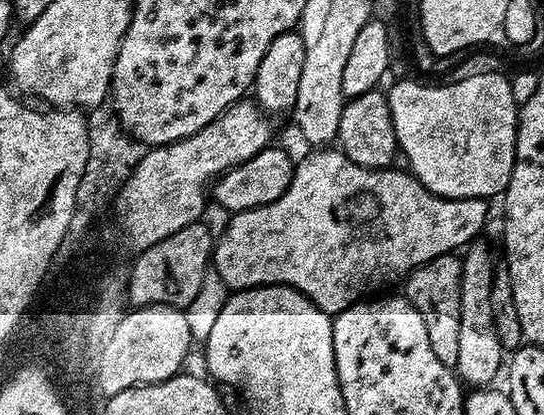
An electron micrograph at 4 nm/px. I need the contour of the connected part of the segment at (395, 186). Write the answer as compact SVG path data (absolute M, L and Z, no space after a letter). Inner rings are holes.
M321 147L316 151L309 151L309 154L302 161L296 162L290 186L283 191L281 197L275 199L274 202L257 206L253 210L234 213L229 217L229 226L226 227L225 234L222 237L220 234L215 241L211 258L212 268L219 275L219 279L226 289L230 291L254 289L260 285L289 285L311 298L324 313L336 315L342 313L347 307L356 305L358 301L381 291L376 291L376 289L381 289L384 285L391 284L392 281L398 280L397 282L400 282L402 278L412 273L423 263L427 263L444 253L453 253L457 251L457 248L460 250L482 236L481 228L484 227L485 220L489 217L490 202L488 200L465 197L461 201L455 201L452 197L440 197L435 195L426 185L421 184L412 172L406 171L404 168L402 168L403 170L397 168L364 169L351 163L351 159L347 159L347 155L337 147Z

